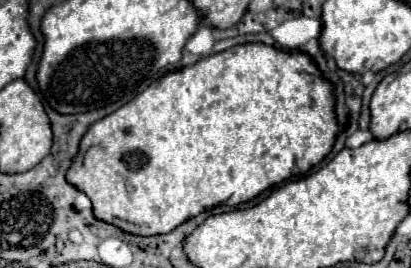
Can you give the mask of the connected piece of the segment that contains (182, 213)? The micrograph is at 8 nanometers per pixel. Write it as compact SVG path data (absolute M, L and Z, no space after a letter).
M261 42L239 44L233 46L225 52L201 58L199 62L185 66L181 70L165 74L161 80L151 82L145 92L137 94L131 102L121 106L119 110L107 114L105 118L97 120L95 124L89 126L87 134L81 140L81 156L83 156L83 168L77 168L77 158L73 166L67 172L67 180L77 186L81 192L85 192L91 202L93 202L93 214L99 220L105 220L109 224L119 226L123 232L129 234L139 234L139 236L153 236L153 234L165 234L183 224L185 220L205 212L207 208L219 206L219 204L229 204L237 206L241 202L253 200L259 196L263 190L281 184L287 178L305 174L311 170L315 164L319 164L333 148L337 138L337 116L335 116L335 94L333 94L333 84L323 78L321 70L317 64L311 60L309 54L297 52L297 50L282 50L275 46L268 46Z

